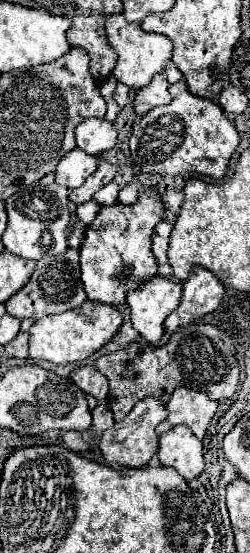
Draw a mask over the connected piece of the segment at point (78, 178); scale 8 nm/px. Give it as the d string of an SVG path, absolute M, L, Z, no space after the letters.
M75 147L59 161L55 171L55 183L73 191L81 187L95 169L97 169L97 159L93 155L87 155L79 147Z

